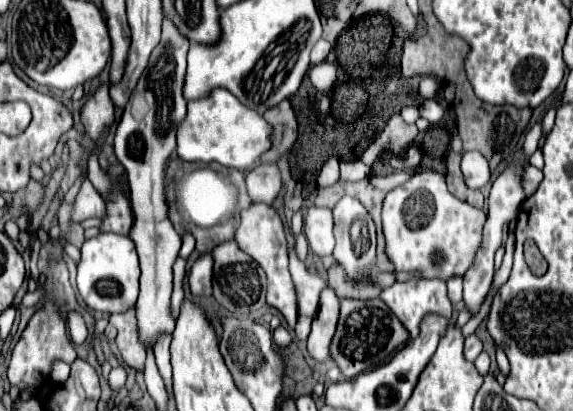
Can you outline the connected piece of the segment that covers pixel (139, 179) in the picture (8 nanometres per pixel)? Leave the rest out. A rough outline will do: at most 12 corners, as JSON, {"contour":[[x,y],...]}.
{"contour":[[163,17],[115,131],[141,263],[143,345],[173,333],[181,235],[165,163],[187,113],[189,39]]}

